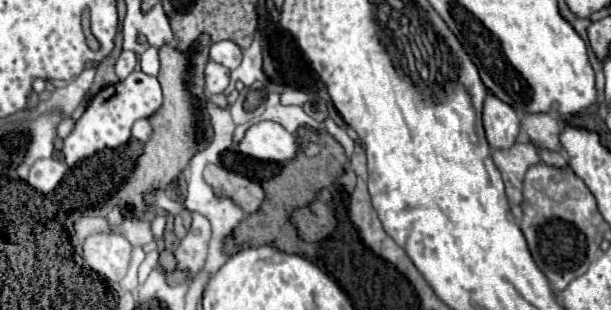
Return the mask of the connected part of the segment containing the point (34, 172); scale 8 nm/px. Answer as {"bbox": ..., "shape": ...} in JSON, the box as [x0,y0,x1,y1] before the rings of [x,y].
{"bbox":[28,158,68,194],"shape":[[[48,158],[48,160],[38,160],[32,168],[30,168],[30,176],[28,176],[28,184],[32,188],[36,188],[42,194],[50,194],[60,180],[64,178],[64,174],[68,172],[68,166],[60,160]]]}

